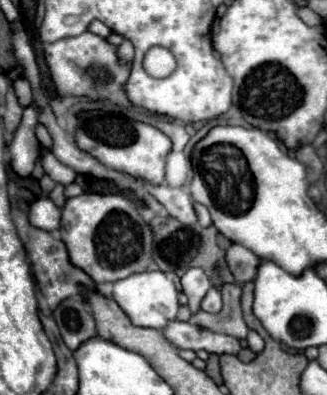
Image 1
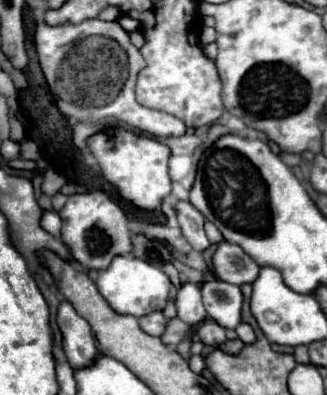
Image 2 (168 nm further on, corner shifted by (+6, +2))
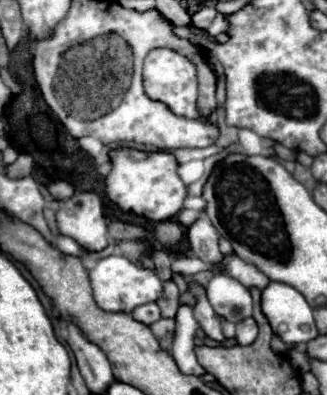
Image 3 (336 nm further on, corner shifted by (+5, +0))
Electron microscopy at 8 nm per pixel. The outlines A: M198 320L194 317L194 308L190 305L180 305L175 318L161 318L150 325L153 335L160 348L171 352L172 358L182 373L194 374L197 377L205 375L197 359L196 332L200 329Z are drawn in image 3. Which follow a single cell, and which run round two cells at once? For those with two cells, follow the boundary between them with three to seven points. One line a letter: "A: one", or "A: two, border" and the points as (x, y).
A: two, border (175, 318), (174, 335), (170, 344), (171, 351)

